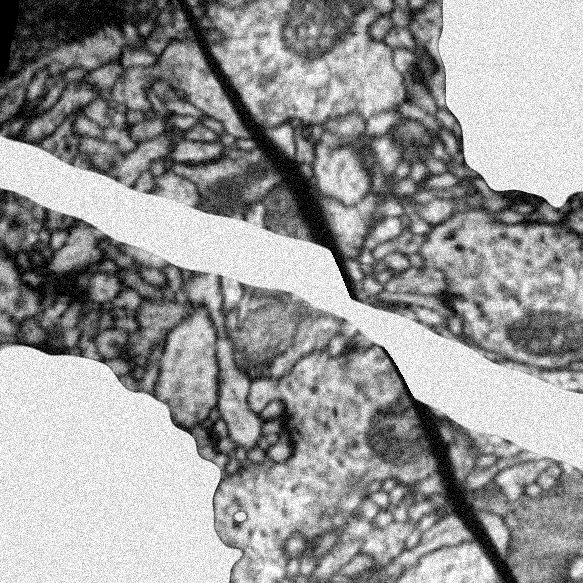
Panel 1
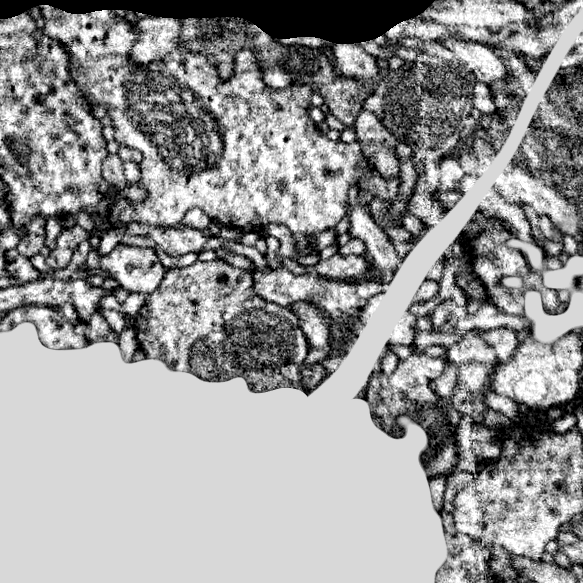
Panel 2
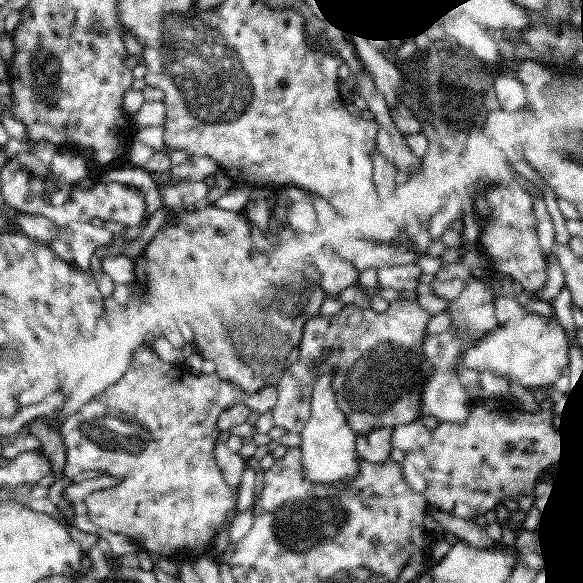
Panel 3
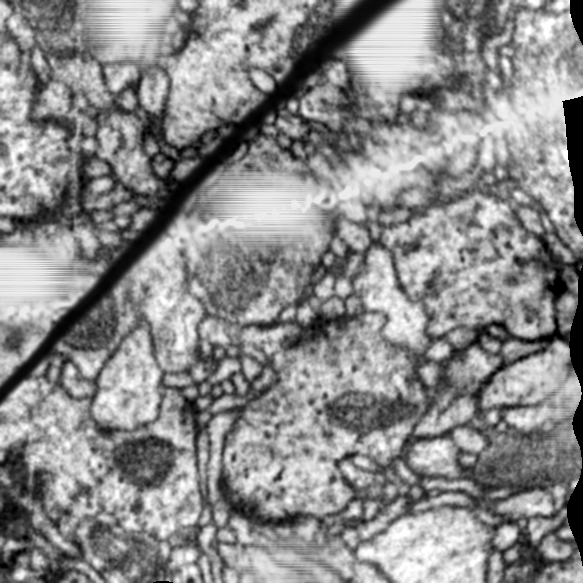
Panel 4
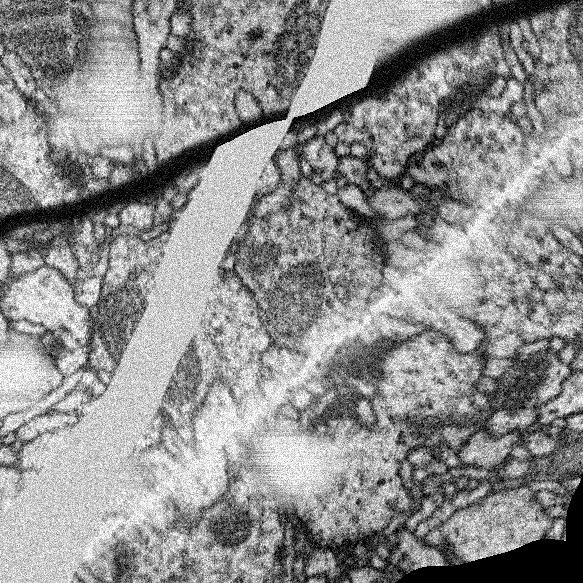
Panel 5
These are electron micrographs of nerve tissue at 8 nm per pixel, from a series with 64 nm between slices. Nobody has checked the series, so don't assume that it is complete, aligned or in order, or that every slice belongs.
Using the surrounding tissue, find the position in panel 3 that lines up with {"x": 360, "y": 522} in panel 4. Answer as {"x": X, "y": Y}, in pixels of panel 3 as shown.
{"x": 79, "y": 524}

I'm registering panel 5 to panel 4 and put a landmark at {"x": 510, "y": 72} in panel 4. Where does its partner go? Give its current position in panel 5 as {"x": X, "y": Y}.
{"x": 526, "y": 70}

